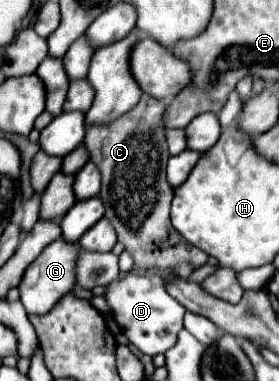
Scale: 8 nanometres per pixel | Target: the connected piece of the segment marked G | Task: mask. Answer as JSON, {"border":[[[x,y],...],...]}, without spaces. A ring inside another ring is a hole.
{"border":[[[58,238],[52,244],[48,244],[44,252],[26,268],[18,288],[20,288],[20,300],[28,314],[38,314],[38,316],[48,314],[62,296],[66,296],[76,288],[76,260],[80,252],[82,252],[80,244]]]}

